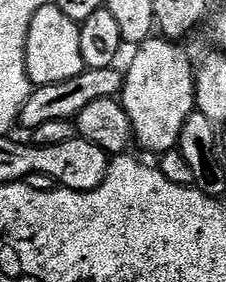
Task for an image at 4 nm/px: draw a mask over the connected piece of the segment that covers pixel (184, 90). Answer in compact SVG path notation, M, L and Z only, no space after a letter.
M158 39L145 45L145 57L149 61L137 61L133 70L123 77L123 88L119 100L125 108L129 127L135 141L154 155L163 147L174 144L175 130L180 131L183 123L194 112L194 62L171 40Z

